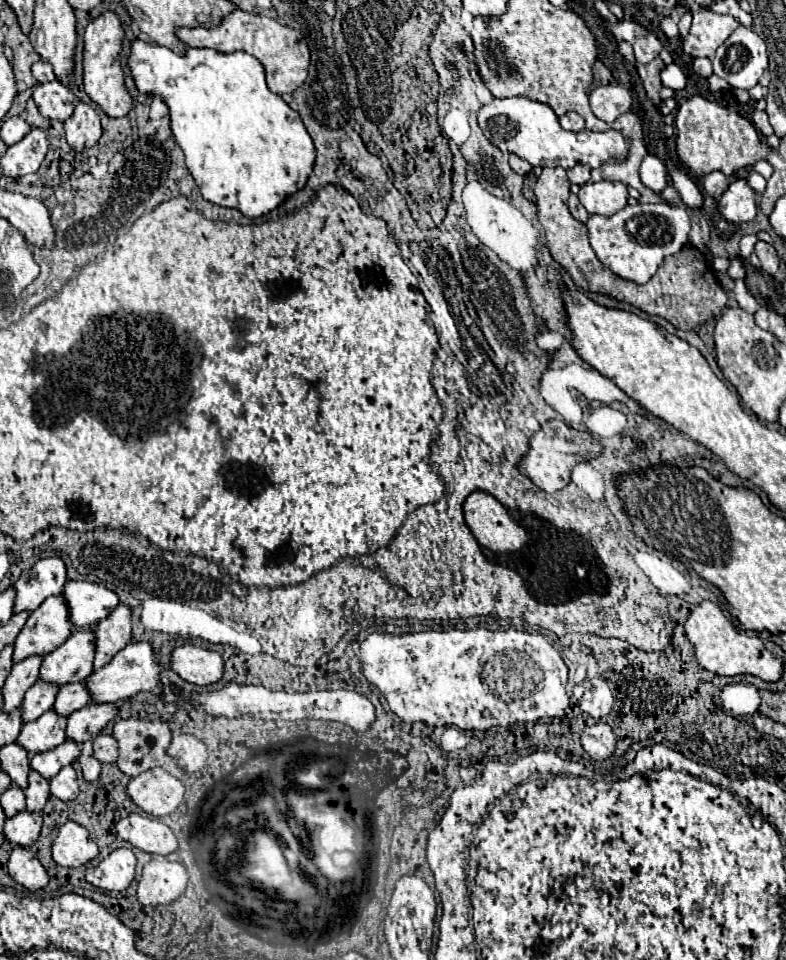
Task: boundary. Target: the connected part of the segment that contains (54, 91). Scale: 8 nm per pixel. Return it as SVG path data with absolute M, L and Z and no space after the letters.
M57 80L35 86L33 100L43 118L65 122L75 110L75 94Z

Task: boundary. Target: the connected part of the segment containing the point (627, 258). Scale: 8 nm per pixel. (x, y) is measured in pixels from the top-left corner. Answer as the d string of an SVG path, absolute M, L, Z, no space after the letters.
M667 202L635 206L627 204L621 212L609 218L597 214L589 216L585 226L589 230L589 242L597 258L617 276L637 284L649 282L665 256L677 254L683 246L687 246L691 230L687 210L681 206L669 206Z

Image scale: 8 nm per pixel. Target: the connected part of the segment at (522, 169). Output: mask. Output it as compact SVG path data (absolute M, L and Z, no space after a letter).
M511 154L511 156L509 156L509 164L511 164L513 172L517 172L519 176L525 176L525 174L529 174L529 172L531 172L531 164L529 164L529 162L525 162L525 160L521 160L521 158L519 158L519 156L515 156L515 154Z

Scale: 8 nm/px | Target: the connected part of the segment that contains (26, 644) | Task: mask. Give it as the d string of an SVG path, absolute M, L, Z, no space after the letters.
M51 596L35 612L31 612L27 624L15 640L13 660L25 660L33 654L45 656L61 646L71 636L71 616L65 598Z

